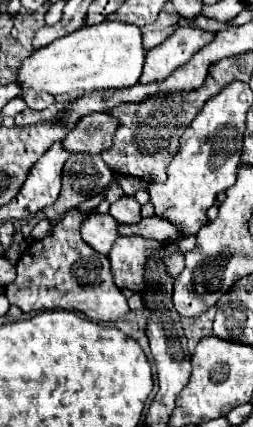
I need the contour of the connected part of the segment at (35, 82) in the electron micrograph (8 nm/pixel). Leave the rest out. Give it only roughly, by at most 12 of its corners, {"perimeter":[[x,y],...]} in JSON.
{"perimeter":[[101,22],[21,62],[21,92],[81,96],[137,84],[133,24]]}

